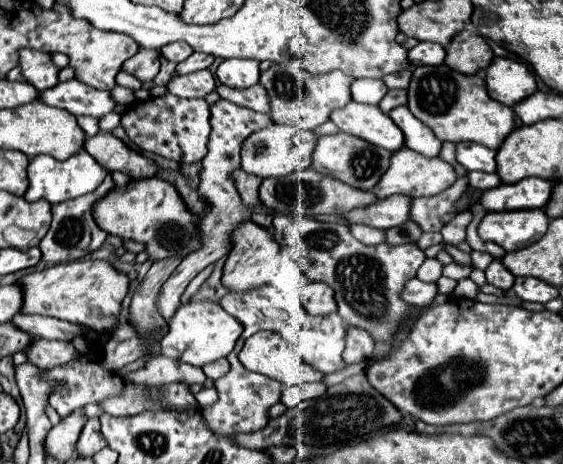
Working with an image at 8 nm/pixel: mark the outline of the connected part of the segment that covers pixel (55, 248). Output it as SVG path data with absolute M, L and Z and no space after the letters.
M108 173L106 179L100 183L100 187L96 191L92 191L90 195L82 195L82 199L70 199L70 203L56 203L52 205L52 227L46 233L46 237L40 241L40 249L42 249L42 261L46 263L66 263L66 261L76 261L82 259L84 255L96 251L108 237L106 231L102 231L92 217L92 207L98 199L102 199L106 193L110 193L116 187L116 183L112 181L112 175Z

